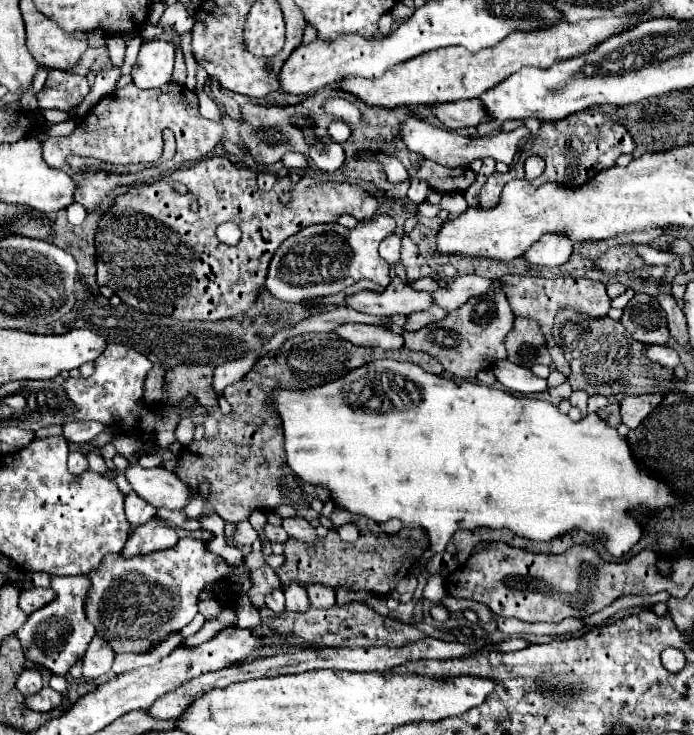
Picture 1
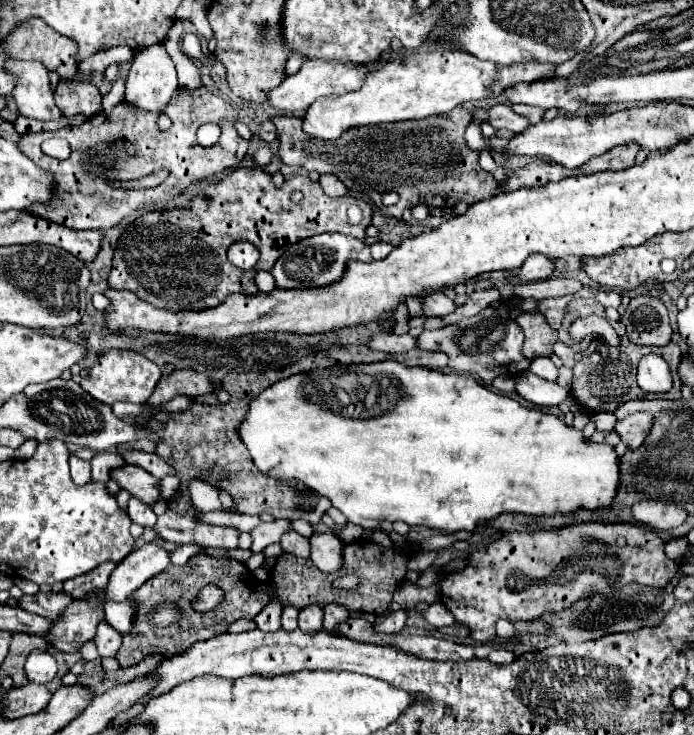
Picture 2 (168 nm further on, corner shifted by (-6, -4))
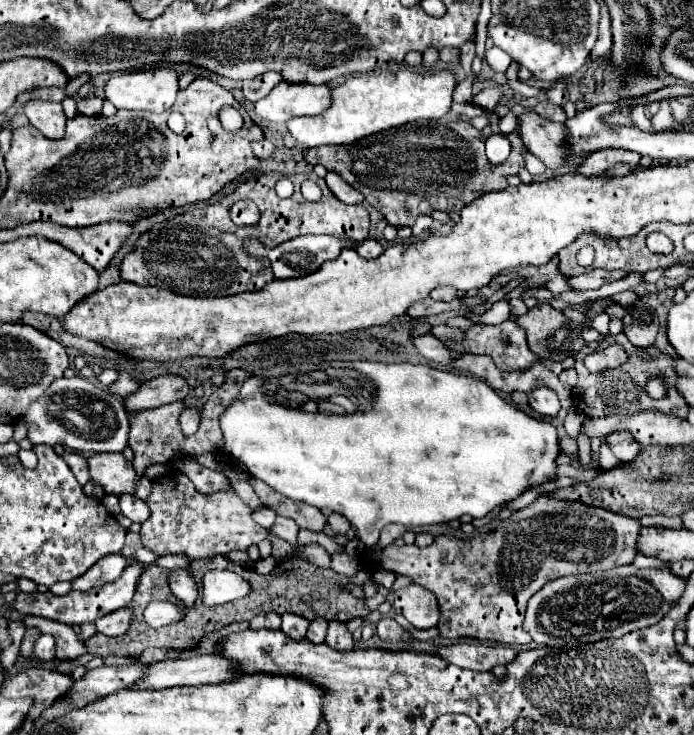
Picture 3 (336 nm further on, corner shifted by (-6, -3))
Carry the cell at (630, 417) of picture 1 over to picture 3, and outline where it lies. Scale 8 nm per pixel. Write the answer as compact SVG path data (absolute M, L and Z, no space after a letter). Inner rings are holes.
M628 431L610 433L610 435L606 437L606 445L608 445L608 447L612 449L612 453L614 453L620 461L624 461L624 463L634 461L636 455L638 455L640 449L642 449Z

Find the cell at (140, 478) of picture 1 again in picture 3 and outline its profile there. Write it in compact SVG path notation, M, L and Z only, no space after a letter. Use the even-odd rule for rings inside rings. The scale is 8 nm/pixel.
M96 453L86 459L90 479L98 483L106 493L124 495L136 491L138 475L132 463L122 453Z

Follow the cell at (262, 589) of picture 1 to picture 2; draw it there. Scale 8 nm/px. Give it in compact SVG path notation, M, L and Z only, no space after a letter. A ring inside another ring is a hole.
M272 598L270 606L264 606L262 612L254 618L254 622L262 632L276 632L280 630L280 614L282 614L282 604L278 598Z

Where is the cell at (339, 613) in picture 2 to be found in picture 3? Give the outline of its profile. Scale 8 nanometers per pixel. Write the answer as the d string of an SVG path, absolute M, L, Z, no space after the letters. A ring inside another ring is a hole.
M332 621L332 623L330 623L326 643L328 643L332 649L338 649L338 651L350 651L350 649L354 649L354 639L352 639L352 635L348 633L346 625L340 623L340 621Z

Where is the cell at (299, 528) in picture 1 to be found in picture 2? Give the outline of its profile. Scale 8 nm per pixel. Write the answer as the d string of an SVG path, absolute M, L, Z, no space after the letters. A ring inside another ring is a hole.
M314 532L310 538L310 560L322 572L336 572L342 566L342 542L334 532Z

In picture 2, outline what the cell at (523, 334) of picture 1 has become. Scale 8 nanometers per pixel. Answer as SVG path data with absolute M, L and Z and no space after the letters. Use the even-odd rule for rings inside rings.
M528 312L528 314L518 314L516 322L524 330L524 346L522 354L528 360L540 358L540 356L552 356L552 346L558 340L558 332L548 326L546 318L538 312Z

